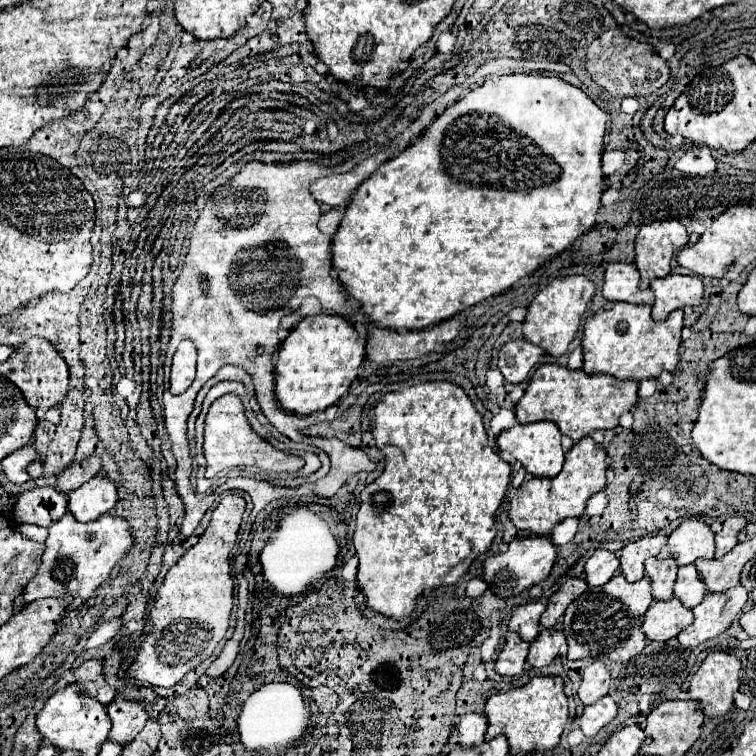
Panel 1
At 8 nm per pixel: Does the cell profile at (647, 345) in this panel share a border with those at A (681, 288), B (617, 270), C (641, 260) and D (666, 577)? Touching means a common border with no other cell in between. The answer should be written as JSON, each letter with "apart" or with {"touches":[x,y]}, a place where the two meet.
{"A":{"touches":[666,317]},"B":{"touches":[630,302]},"C":"apart","D":"apart"}

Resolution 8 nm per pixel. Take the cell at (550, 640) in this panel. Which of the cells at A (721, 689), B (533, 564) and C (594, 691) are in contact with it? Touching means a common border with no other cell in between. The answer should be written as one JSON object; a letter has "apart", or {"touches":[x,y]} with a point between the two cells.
{"A":"apart","B":"apart","C":"apart"}

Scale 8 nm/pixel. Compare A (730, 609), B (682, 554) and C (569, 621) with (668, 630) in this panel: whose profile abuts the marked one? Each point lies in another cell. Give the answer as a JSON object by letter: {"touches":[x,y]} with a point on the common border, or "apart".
{"A":{"touches":[688,625]},"B":"apart","C":{"touches":[642,619]}}

